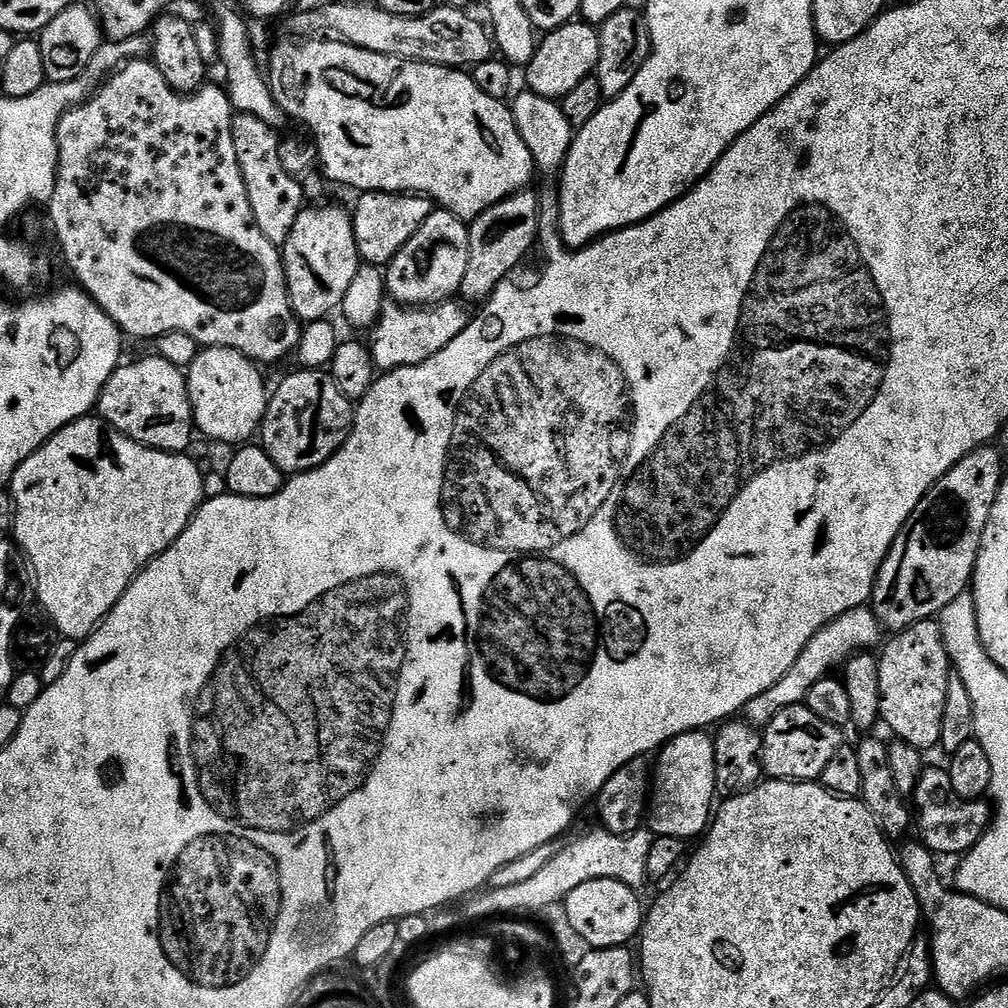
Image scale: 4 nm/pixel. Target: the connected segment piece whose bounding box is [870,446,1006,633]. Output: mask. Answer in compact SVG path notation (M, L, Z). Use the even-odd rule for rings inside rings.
M999 447L975 448L925 494L922 502L918 502L914 514L910 514L898 538L894 538L876 576L876 585L872 587L870 607L885 629L892 628L893 633L902 632L918 622L939 617L940 612L950 606L950 602L954 602L954 598L969 591L972 571L976 568L976 559L982 546L982 534L986 530L1000 483L1006 478L1004 464L1000 459L1002 453Z

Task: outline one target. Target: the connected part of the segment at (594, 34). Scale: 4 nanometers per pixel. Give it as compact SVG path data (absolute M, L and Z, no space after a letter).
M573 22L553 28L545 36L548 37L537 43L536 52L526 65L526 88L544 99L560 102L566 94L570 94L570 90L574 90L574 86L578 86L578 82L595 73L600 53L600 33L593 25Z

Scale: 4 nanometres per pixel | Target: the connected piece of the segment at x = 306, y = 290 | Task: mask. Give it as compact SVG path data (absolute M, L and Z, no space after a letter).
M336 204L308 206L298 214L290 238L282 245L284 277L288 279L288 297L297 320L309 322L331 317L341 307L354 276L362 265L352 229L349 209Z

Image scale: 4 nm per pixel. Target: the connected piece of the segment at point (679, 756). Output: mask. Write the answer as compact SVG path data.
M697 730L678 734L668 741L663 748L659 749L658 755L655 757L655 759L657 758L656 764L654 760L654 787L650 792L650 815L646 820L647 827L656 836L669 836L688 842L691 841L691 836L700 838L707 832L710 817L714 812L712 799L717 799L718 796L716 791L716 767L714 766L715 745L715 739L707 731Z

